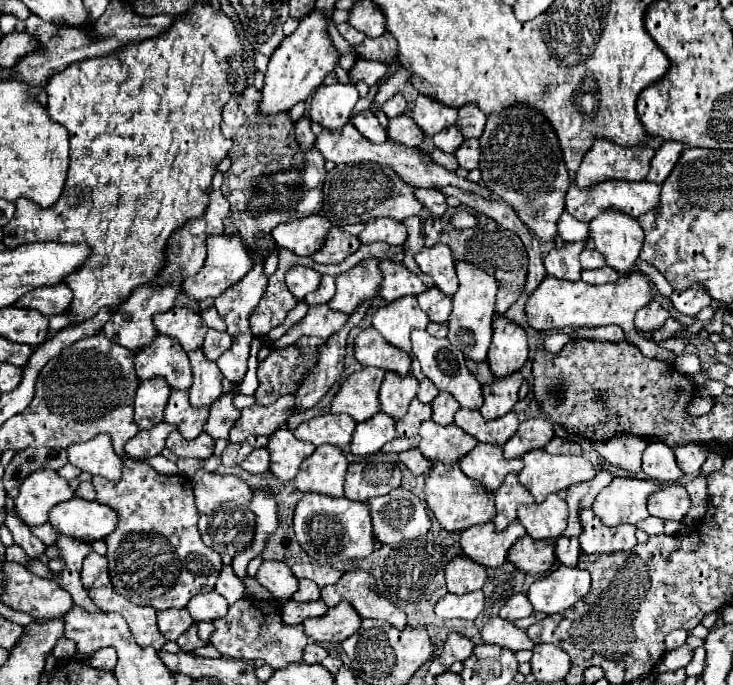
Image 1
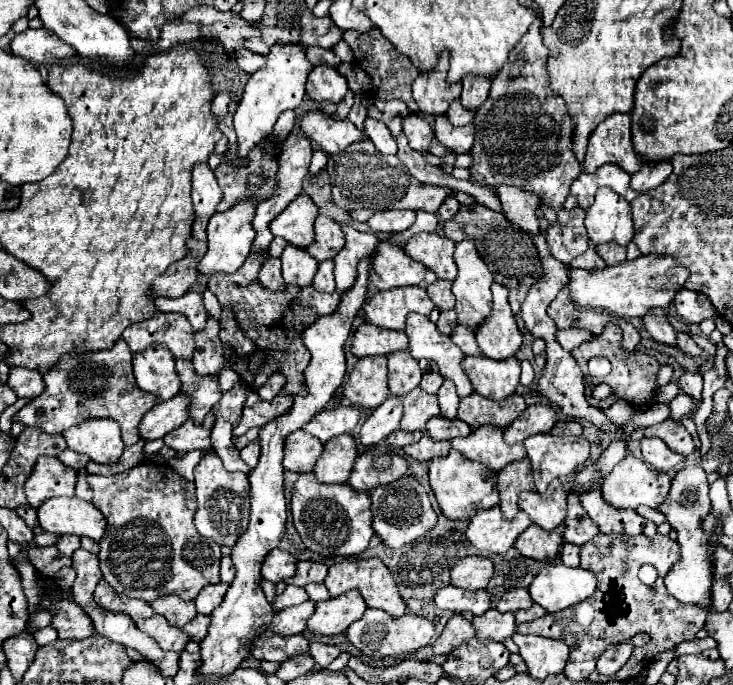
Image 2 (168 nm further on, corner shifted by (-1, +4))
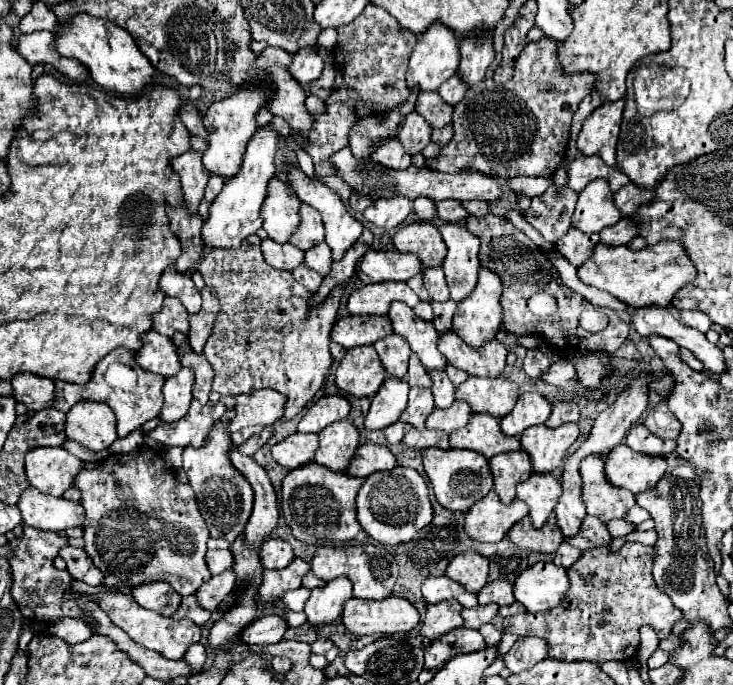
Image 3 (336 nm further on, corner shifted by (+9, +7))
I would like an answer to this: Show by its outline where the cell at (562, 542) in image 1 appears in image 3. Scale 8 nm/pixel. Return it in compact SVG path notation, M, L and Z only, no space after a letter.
M562 543L560 547L558 547L558 551L554 553L554 563L556 565L562 565L562 567L570 567L572 563L576 563L578 561L578 557L582 555L582 551L580 549L574 549L572 545L568 545L568 543Z

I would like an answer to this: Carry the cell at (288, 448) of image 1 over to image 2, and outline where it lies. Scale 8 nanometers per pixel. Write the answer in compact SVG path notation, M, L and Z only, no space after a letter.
M296 430L284 444L284 468L290 472L310 472L320 458L324 446L304 430Z

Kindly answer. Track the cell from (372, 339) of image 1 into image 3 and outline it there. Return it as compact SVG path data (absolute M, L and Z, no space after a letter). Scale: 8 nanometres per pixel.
M342 317L332 329L332 341L344 349L356 345L374 345L378 339L392 335L392 325L388 317Z

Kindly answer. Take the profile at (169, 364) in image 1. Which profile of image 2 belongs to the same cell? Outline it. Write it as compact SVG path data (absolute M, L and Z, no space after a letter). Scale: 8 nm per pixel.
M160 312L150 320L142 320L124 330L124 340L134 354L142 352L150 344L166 346L174 358L192 358L194 352L194 330L186 316L174 312Z

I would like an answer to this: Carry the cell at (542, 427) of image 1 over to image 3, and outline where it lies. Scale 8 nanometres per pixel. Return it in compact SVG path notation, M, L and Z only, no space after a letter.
M524 393L524 395L520 395L516 407L500 421L502 433L516 437L526 427L544 423L548 419L550 411L552 411L552 405L540 393Z

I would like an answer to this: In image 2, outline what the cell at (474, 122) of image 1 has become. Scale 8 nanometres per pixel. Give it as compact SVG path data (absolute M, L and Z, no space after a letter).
M464 76L462 80L464 88L462 88L462 104L468 110L476 110L490 92L490 76Z

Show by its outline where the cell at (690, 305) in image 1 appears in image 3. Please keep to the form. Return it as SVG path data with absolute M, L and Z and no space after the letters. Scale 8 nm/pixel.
M678 309L678 317L684 325L692 327L692 329L698 329L702 333L706 333L712 325L710 317L706 317L702 311L690 311L690 309Z

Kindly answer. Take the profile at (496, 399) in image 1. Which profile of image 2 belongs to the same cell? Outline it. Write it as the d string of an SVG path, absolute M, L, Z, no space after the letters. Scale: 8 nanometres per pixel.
M464 356L462 368L468 380L484 398L504 400L512 396L520 384L520 362L510 356L508 360L490 360L486 356Z

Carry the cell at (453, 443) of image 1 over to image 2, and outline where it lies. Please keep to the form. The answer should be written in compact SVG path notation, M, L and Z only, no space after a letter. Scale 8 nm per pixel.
M434 416L426 422L426 434L434 440L452 440L452 438L464 438L472 432L472 428L454 418L454 420L444 420L442 416Z

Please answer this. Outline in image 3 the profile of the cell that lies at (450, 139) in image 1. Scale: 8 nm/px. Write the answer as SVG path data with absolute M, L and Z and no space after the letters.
M454 75L454 77L450 77L450 81L442 83L442 87L438 89L438 93L440 93L440 97L444 99L444 103L448 103L448 105L454 107L458 101L462 101L466 89L468 89L468 87L462 85L462 81L458 79L458 75Z

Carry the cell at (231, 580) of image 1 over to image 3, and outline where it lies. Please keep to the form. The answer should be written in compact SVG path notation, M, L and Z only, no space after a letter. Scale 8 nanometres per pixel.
M216 549L216 551L206 553L206 563L208 563L208 569L212 575L220 575L232 567L234 557L232 557L230 549Z

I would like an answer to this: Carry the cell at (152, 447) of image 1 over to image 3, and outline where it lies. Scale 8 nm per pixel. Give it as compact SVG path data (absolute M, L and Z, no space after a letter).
M180 369L174 377L166 379L162 387L164 405L158 413L160 423L174 423L188 413L192 403L192 383L194 373L190 373L190 369Z

